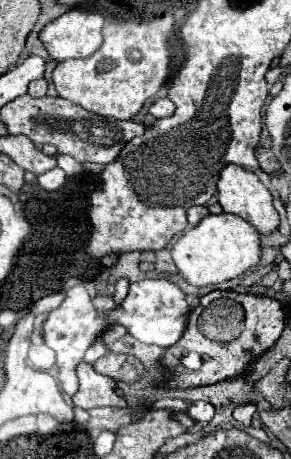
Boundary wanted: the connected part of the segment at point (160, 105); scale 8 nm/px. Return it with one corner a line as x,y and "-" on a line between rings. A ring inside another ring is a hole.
158,98
150,104
150,110
148,110
154,118
164,118
164,116
172,116
174,114
174,104
168,100
168,98

